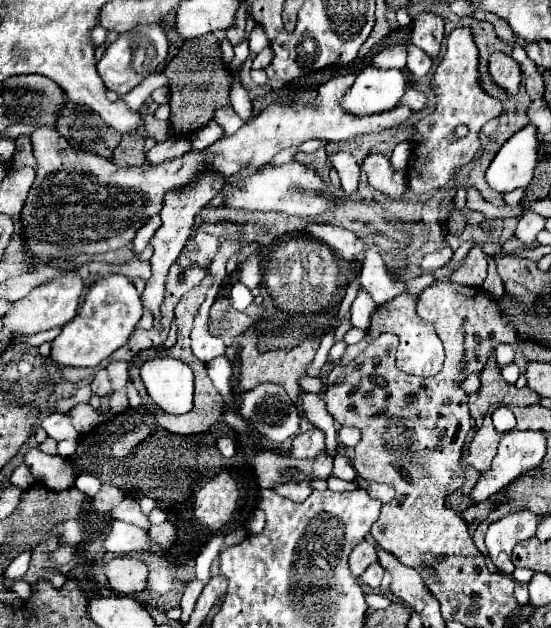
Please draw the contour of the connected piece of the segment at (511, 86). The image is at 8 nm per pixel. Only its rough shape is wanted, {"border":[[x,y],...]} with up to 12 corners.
{"border":[[505,53],[489,57],[489,75],[497,87],[515,95],[521,69]]}

